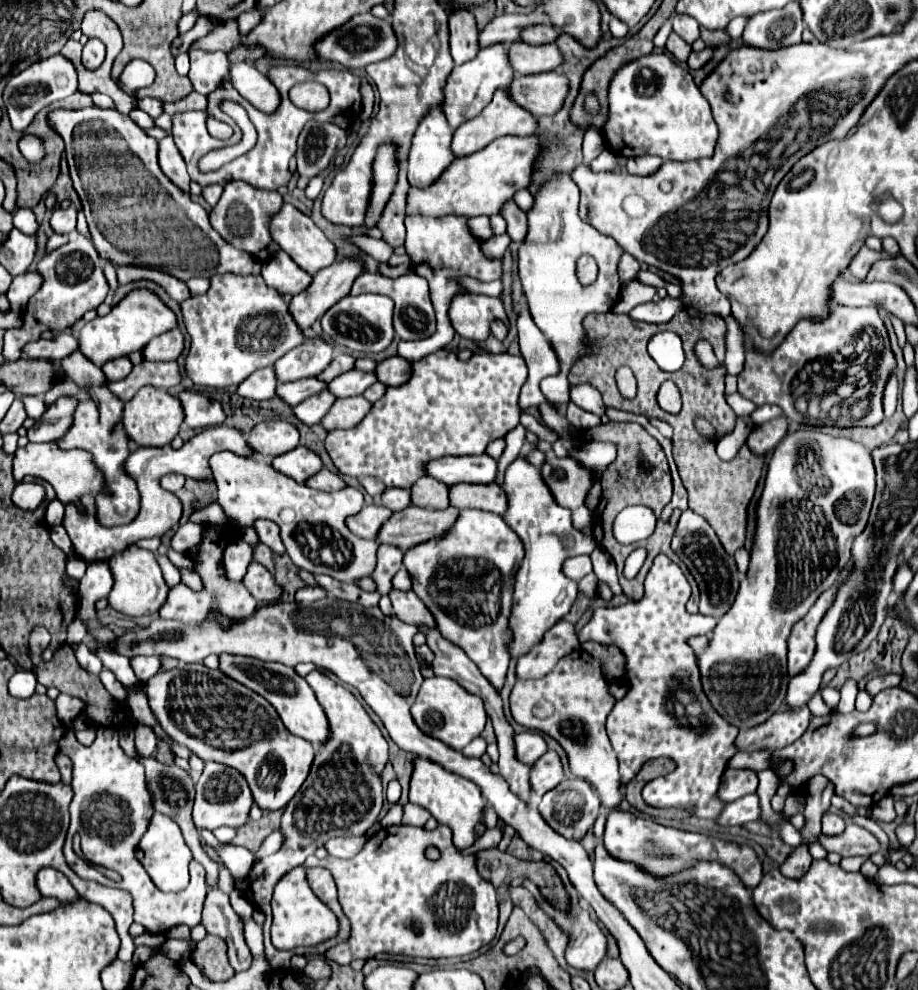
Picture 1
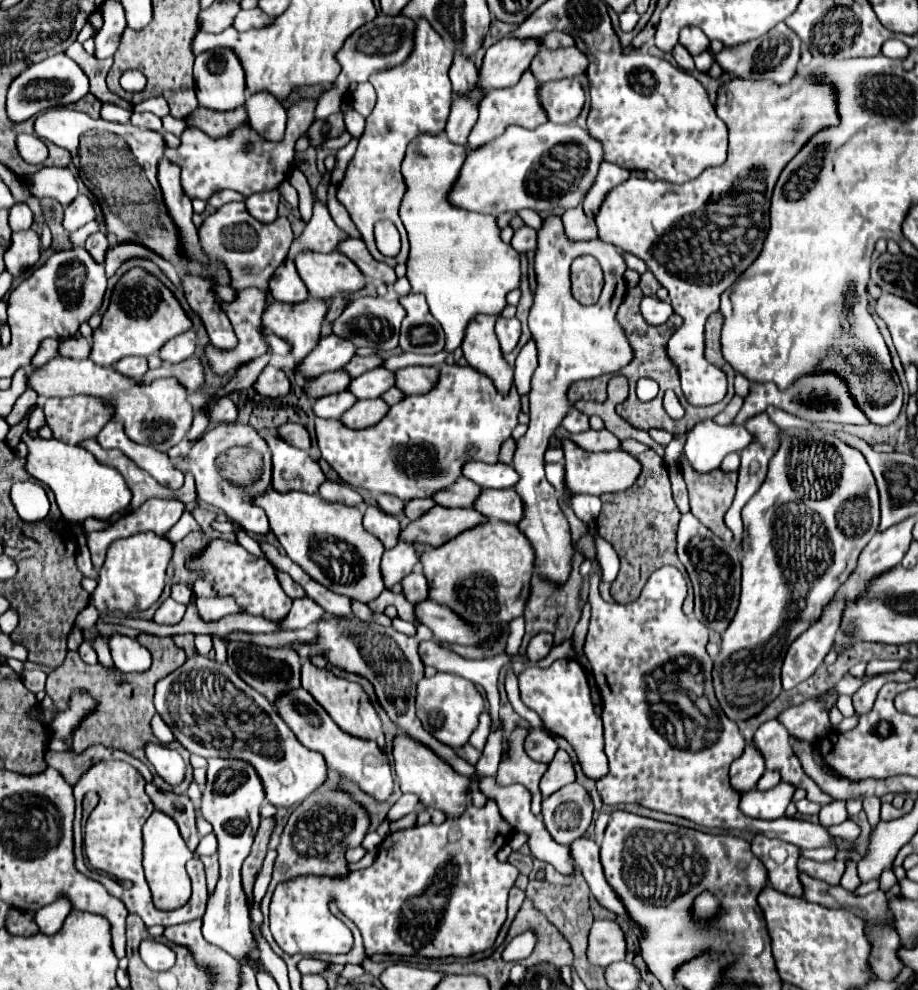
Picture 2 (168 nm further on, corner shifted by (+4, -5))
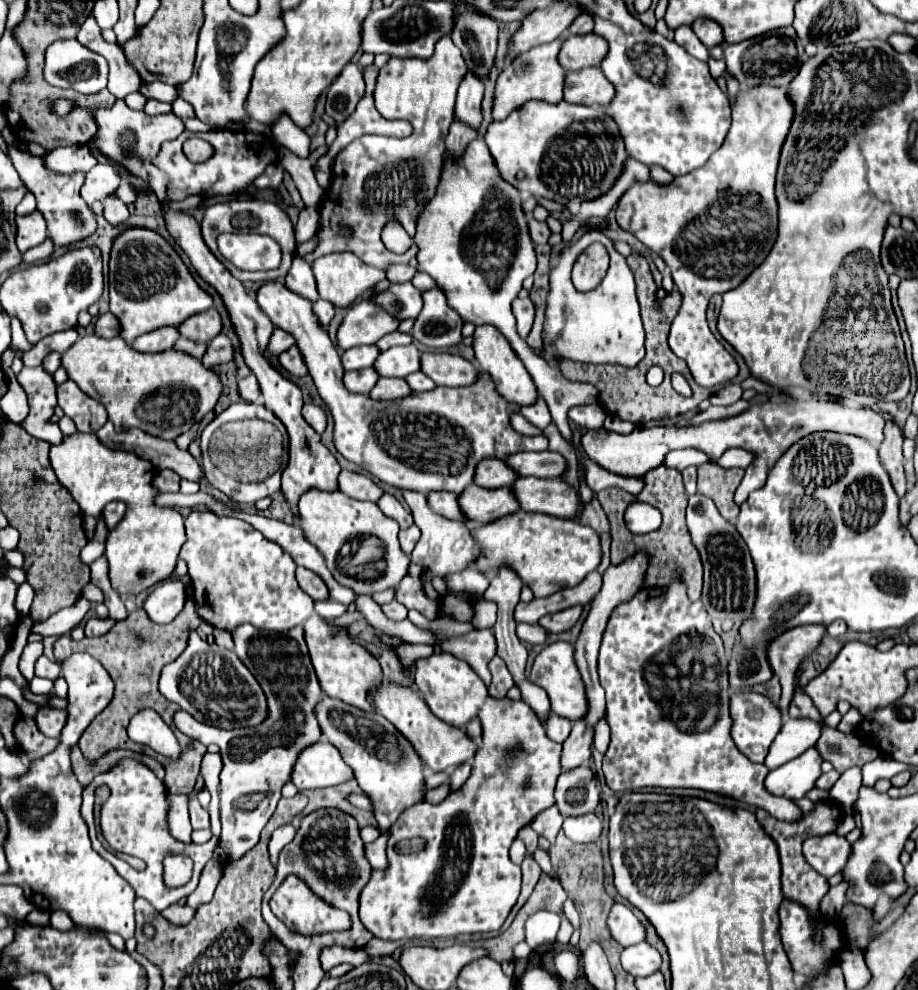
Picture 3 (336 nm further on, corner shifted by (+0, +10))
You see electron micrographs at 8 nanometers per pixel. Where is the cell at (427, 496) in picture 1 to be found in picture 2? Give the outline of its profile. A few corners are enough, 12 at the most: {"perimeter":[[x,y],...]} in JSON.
{"perimeter":[[461,476],[431,500],[443,508],[467,508],[481,490]]}

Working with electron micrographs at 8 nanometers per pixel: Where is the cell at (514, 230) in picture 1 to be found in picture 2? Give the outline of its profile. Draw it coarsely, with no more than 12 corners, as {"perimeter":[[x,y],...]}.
{"perimeter":[[515,230],[511,246],[517,252],[535,250],[535,230]]}

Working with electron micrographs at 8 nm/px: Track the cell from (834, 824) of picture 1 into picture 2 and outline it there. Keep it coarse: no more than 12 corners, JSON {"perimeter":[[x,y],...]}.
{"perimeter":[[835,800],[821,808],[819,822],[835,826],[845,822],[845,802]]}

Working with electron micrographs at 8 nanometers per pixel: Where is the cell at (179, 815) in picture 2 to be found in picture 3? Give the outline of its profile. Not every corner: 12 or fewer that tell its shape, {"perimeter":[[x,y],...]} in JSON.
{"perimeter":[[189,801],[193,829],[209,829],[209,811]]}

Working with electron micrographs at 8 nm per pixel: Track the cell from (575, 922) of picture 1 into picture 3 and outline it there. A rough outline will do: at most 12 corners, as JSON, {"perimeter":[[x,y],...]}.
{"perimeter":[[623,903],[613,905],[607,923],[623,947],[647,937],[645,925]]}

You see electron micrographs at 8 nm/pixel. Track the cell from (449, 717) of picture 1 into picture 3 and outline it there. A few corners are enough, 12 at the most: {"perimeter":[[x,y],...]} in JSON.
{"perimeter":[[443,651],[417,661],[415,685],[433,715],[465,727],[487,687]]}

